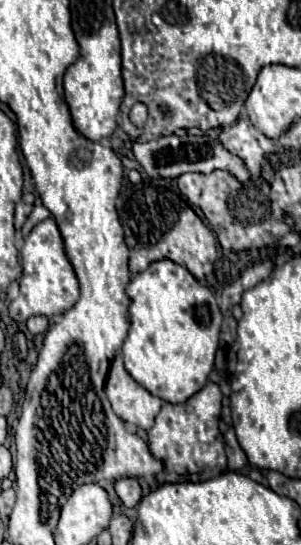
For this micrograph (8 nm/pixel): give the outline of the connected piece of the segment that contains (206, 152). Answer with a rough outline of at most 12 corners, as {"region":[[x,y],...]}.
{"region":[[167,135],[135,143],[153,179],[227,171],[247,183],[247,165],[219,137]]}

